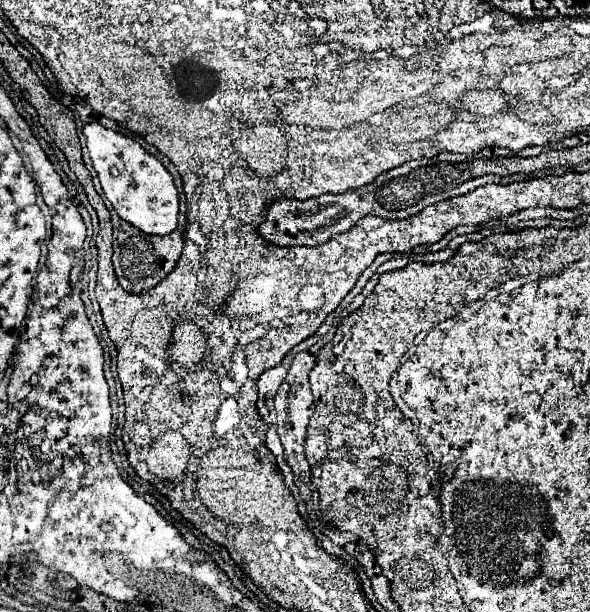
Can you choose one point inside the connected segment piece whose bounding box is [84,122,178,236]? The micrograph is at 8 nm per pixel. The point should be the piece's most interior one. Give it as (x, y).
(141, 190)

